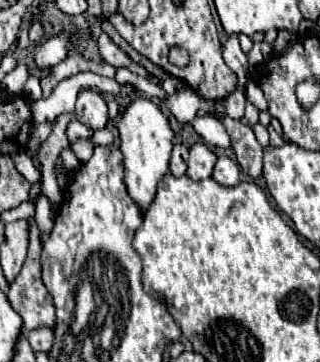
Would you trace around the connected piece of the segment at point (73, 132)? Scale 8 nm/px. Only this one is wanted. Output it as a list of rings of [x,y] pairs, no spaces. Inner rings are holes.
[[[71,120],[69,122],[69,126],[67,126],[67,138],[71,140],[71,142],[75,142],[75,140],[79,140],[79,138],[87,138],[87,136],[91,136],[91,128],[87,128],[87,126],[83,126],[83,124],[79,124],[79,120]]]

